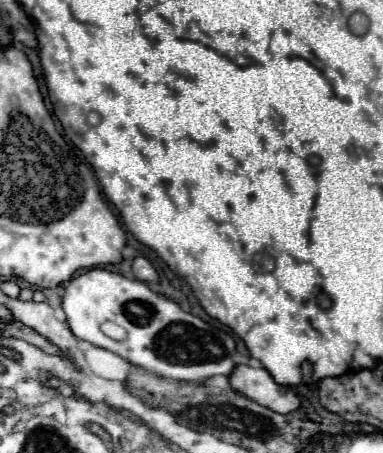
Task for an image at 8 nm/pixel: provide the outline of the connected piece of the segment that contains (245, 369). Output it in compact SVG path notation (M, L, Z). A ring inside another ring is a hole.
M236 365L228 379L234 391L272 411L290 413L300 405L298 395L292 389L278 385L264 367L254 369L250 365Z

